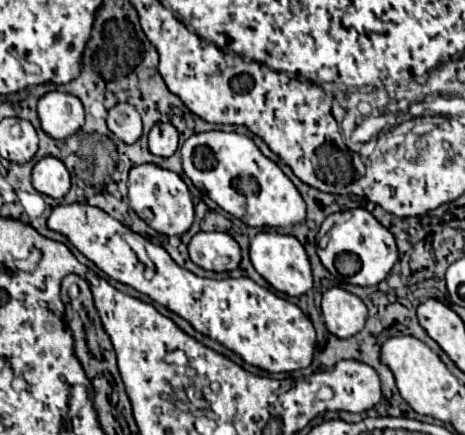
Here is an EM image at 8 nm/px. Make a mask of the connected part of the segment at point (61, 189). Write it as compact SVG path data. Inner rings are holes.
M47 156L35 164L31 180L37 192L57 200L61 200L71 188L71 180L65 164L53 156Z

